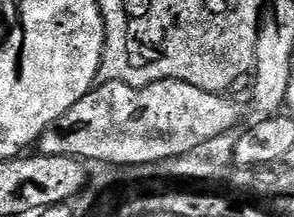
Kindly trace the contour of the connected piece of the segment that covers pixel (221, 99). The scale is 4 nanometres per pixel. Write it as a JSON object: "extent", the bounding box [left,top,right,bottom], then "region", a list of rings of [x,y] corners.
{"extent":[38,79,244,166],"region":[[[162,79],[161,82],[150,83],[149,86],[142,88],[127,86],[122,82],[110,82],[105,85],[97,84],[82,99],[78,99],[78,103],[74,103],[74,107],[70,107],[70,111],[66,111],[66,115],[54,119],[54,123],[50,123],[50,127],[46,127],[46,131],[42,131],[38,142],[38,149],[45,157],[75,157],[85,163],[91,161],[101,161],[101,166],[109,165],[145,165],[146,163],[158,163],[162,159],[174,159],[178,155],[186,155],[187,153],[195,153],[197,149],[202,147],[204,143],[215,139],[224,133],[231,133],[237,128],[235,126],[244,117],[244,109],[236,101],[231,101],[228,95],[224,93],[211,93],[202,87],[194,87],[194,83],[182,83],[178,79]]]}

